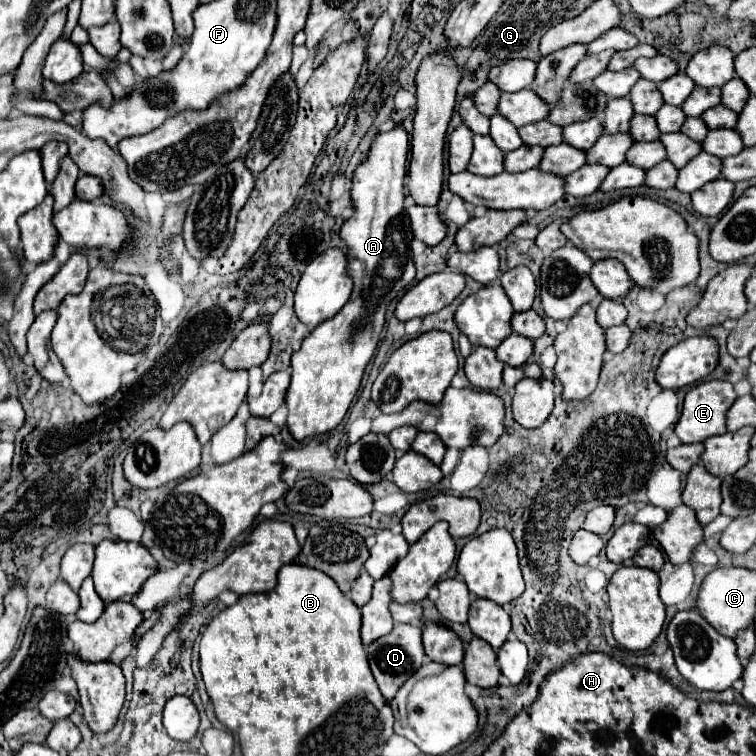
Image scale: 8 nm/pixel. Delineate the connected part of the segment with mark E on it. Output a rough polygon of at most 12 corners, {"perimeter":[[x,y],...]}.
{"perimeter":[[705,381],[683,401],[675,435],[701,443],[725,433],[737,399],[727,381]]}

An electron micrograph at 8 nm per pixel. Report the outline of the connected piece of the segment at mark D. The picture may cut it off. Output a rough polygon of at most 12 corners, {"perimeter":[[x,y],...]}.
{"perimeter":[[395,625],[367,647],[385,701],[421,667],[421,629]]}

